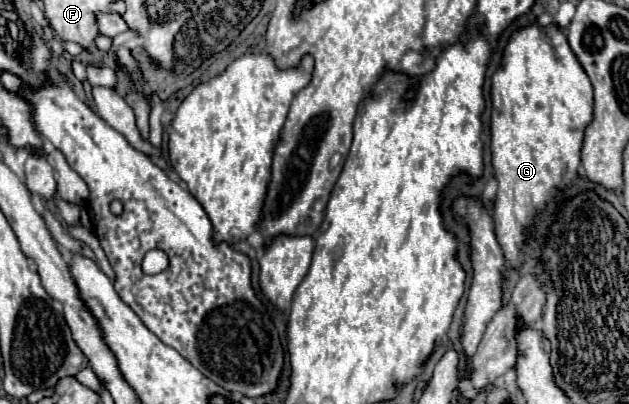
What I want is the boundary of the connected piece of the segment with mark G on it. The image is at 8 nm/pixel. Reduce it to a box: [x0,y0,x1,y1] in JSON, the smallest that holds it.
[492,21,592,267]

